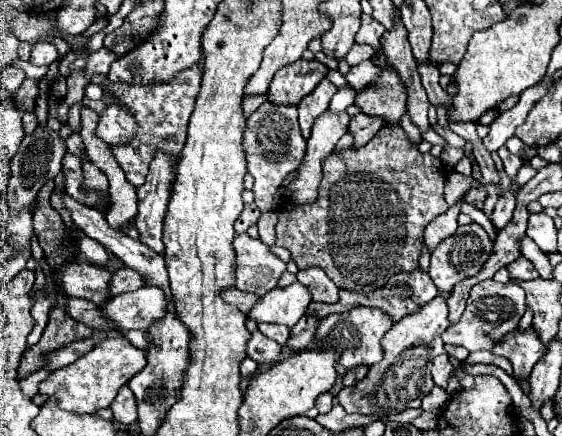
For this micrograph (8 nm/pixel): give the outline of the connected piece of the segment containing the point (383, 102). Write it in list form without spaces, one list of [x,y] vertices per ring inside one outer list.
[[[378,55],[372,57],[372,63],[378,65],[382,73],[376,81],[372,81],[356,95],[356,105],[362,109],[362,113],[384,117],[388,125],[394,125],[406,111],[408,93],[404,89],[404,83],[400,81],[400,75],[388,63],[382,65]]]

